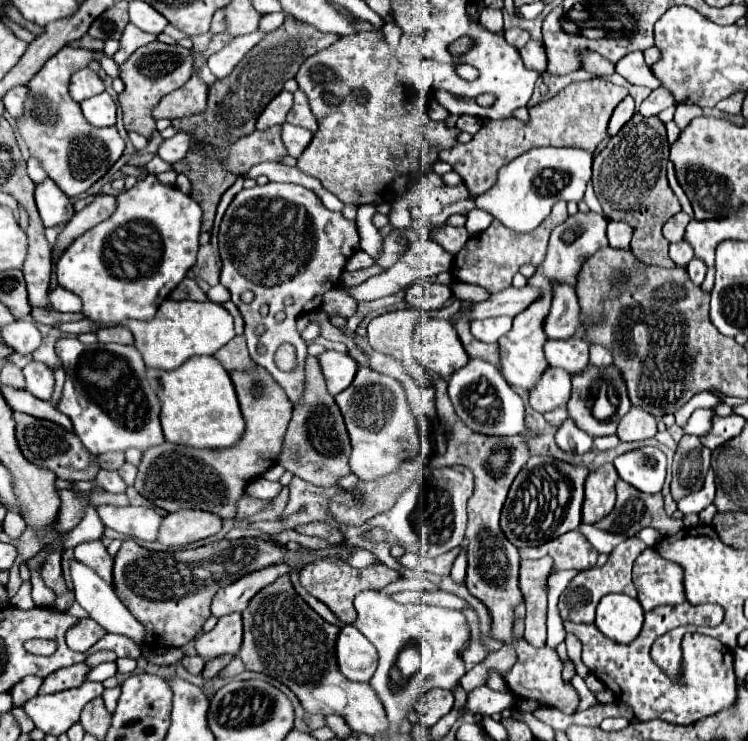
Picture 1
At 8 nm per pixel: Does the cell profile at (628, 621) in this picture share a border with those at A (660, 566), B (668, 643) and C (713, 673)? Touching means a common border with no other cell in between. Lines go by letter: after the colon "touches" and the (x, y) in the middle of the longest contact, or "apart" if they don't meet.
A: touches (640, 604)
B: apart
C: touches (618, 641)

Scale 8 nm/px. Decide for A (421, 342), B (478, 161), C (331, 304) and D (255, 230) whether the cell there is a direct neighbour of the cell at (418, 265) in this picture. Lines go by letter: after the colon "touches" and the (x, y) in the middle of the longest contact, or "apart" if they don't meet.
A: apart
B: apart
C: touches (351, 296)
D: touches (365, 280)

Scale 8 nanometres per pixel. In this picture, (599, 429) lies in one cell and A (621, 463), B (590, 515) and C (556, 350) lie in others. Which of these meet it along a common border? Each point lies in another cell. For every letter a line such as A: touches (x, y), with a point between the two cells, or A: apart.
A: apart
B: apart
C: touches (580, 371)

